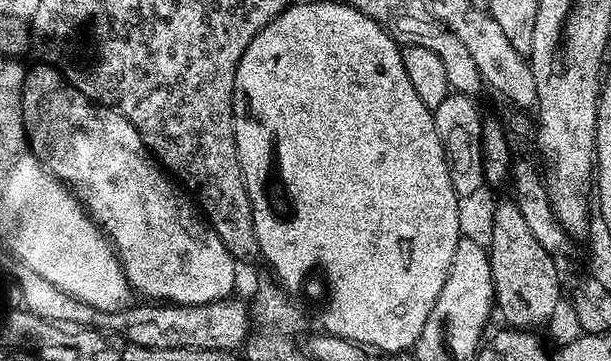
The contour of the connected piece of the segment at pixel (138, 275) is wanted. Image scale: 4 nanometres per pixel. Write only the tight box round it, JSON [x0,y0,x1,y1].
[20,63,237,305]

